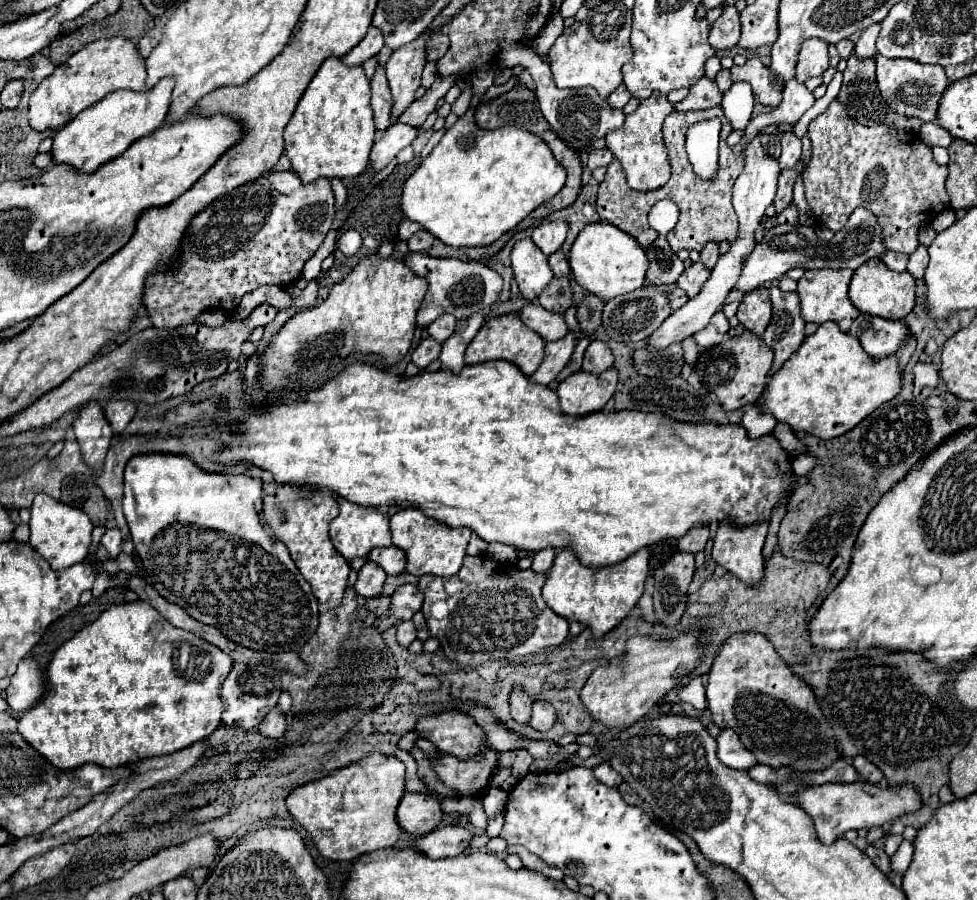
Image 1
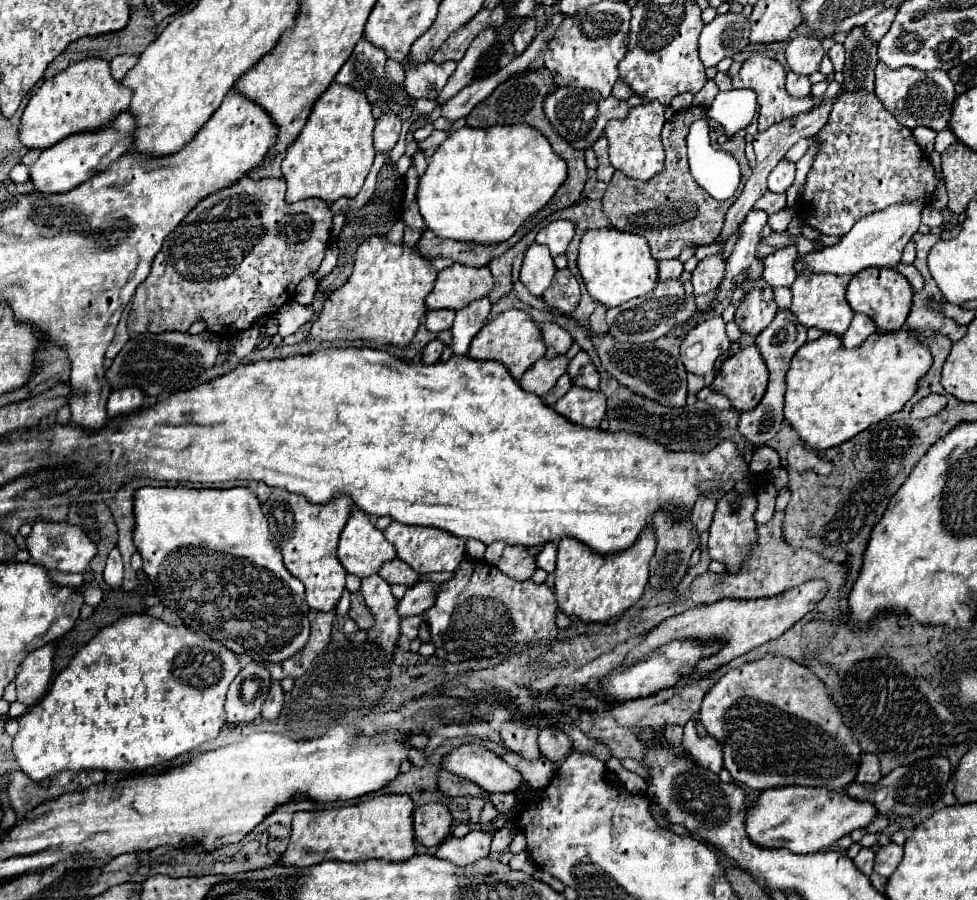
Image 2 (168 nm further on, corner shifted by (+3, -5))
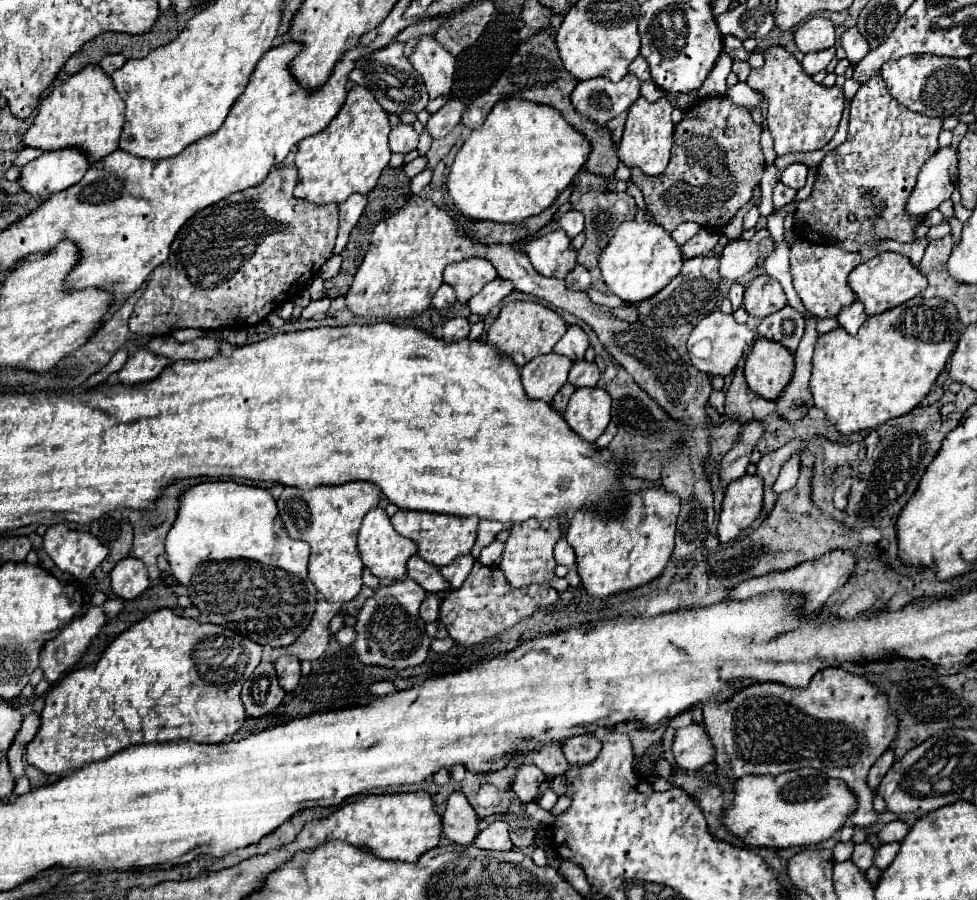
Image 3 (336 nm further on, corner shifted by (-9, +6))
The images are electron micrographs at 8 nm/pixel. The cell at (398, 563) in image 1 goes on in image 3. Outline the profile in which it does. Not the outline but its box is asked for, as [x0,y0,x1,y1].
[408,555,450,593]

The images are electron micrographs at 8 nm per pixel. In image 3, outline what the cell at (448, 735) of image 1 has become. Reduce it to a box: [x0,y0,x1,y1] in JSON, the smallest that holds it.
[514,765,546,803]

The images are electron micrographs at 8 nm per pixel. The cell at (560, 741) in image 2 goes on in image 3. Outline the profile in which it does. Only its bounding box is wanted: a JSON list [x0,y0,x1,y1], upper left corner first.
[562,735,602,765]

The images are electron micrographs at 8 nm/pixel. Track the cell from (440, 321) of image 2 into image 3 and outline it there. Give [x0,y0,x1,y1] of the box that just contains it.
[432,283,456,311]

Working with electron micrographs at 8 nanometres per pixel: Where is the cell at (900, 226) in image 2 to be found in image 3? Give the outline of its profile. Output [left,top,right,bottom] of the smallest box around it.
[908,145,958,219]

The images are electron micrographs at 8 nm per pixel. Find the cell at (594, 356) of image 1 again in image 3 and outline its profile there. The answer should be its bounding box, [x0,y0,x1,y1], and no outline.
[568,361,600,389]

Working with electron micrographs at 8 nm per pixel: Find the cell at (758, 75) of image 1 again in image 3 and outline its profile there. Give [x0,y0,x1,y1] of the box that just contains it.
[748,47,844,155]

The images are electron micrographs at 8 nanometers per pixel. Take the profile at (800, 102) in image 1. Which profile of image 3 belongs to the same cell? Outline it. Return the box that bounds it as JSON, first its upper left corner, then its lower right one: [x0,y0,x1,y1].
[802,47,836,75]

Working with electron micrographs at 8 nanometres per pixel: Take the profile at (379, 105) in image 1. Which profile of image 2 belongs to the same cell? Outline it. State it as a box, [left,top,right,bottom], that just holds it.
[374,112,402,152]

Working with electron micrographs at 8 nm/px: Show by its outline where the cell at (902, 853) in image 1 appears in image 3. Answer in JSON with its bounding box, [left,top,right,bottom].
[874,843,900,869]

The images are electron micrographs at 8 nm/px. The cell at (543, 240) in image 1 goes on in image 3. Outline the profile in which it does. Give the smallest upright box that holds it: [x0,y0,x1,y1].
[558,209,584,239]

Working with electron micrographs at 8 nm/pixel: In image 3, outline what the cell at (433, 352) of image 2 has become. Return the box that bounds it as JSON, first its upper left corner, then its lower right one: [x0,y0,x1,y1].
[442,317,470,341]

